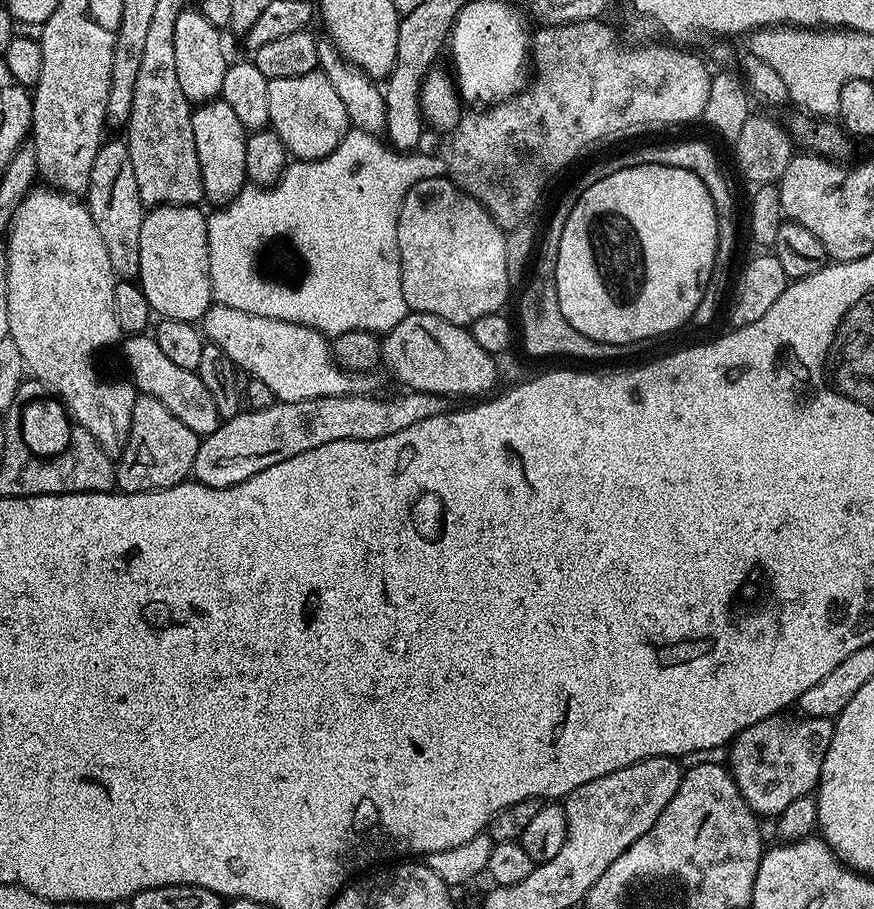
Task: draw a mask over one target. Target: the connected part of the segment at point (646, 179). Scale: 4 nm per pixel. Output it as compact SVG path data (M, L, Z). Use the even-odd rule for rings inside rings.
M635 164L629 168L620 168L614 174L606 174L606 178L601 180L592 180L589 185L580 197L575 197L570 218L566 218L566 226L562 230L562 242L558 246L556 289L558 306L562 306L566 320L584 336L609 346L632 344L635 340L648 340L651 336L664 336L682 327L687 320L691 321L696 315L698 302L702 302L708 288L718 250L718 216L702 178L686 168L675 168L670 164Z

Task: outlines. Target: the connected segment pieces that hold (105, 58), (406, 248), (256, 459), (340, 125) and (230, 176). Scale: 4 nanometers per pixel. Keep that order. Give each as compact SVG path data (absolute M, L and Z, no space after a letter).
M54 12L50 18L43 23L41 36L38 39L42 48L42 72L40 78L34 85L34 91L31 93L32 98L32 126L30 129L30 145L37 154L37 170L39 179L45 180L45 185L51 186L60 194L67 194L72 198L79 197L81 194L87 193L88 186L91 182L91 168L94 166L95 156L98 154L102 145L100 138L100 130L106 126L106 111L108 108L108 86L112 80L112 49L113 48L74 48L72 44L78 44L80 40L74 38L72 34L68 34L68 26L66 20L62 19L62 13Z
M433 174L412 187L398 214L398 271L402 278L402 298L414 312L429 312L455 324L471 326L484 315L500 312L508 300L508 263L505 229L485 208L444 174Z
M234 415L227 417L214 430L214 434L201 439L192 472L201 484L209 484L211 488L225 488L230 484L241 484L246 478L266 470L266 466L274 466L274 462L294 458L294 454L303 452L302 442L296 440L256 440L256 426L240 422Z
M317 70L298 78L274 78L268 81L268 89L270 128L297 161L320 160L329 156L350 130L346 106L324 72Z
M222 98L197 107L192 114L190 139L198 150L198 166L202 174L204 200L212 206L228 204L246 186L246 146L248 136L238 122L234 110Z

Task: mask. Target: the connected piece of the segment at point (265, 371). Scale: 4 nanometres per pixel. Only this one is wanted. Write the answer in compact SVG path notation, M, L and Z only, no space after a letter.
M214 302L204 311L202 332L232 359L237 369L244 371L245 368L249 377L266 382L277 401L288 403L315 396L341 396L347 389L344 387L349 377L336 367L329 341L312 328Z

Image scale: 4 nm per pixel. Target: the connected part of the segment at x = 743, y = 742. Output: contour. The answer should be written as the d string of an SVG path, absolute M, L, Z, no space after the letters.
M792 714L767 716L743 728L726 752L727 763L742 798L760 818L780 816L794 798L807 796L815 789L830 746L834 727L831 719L788 715Z

